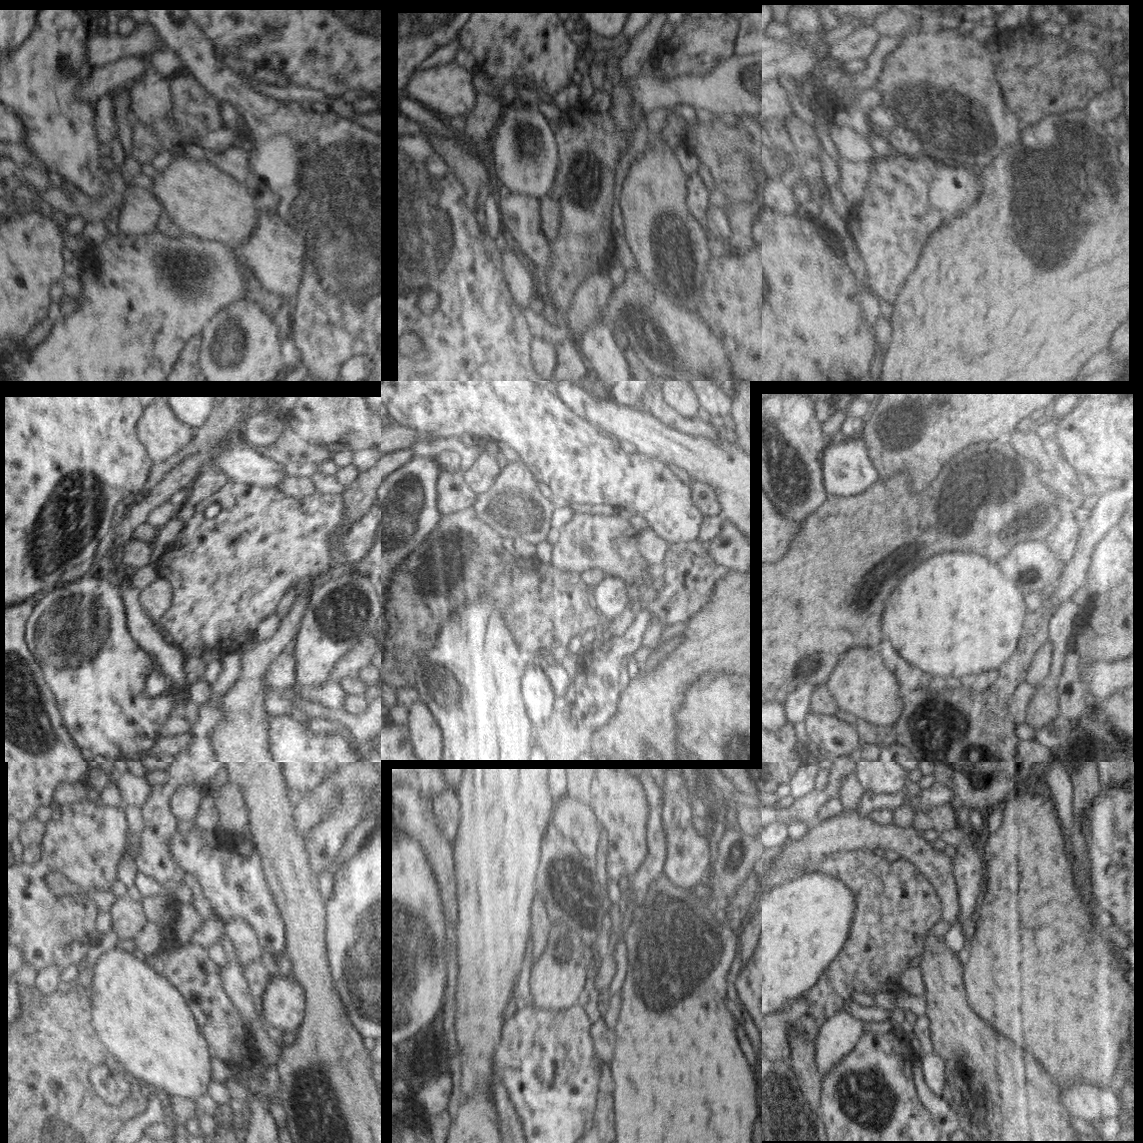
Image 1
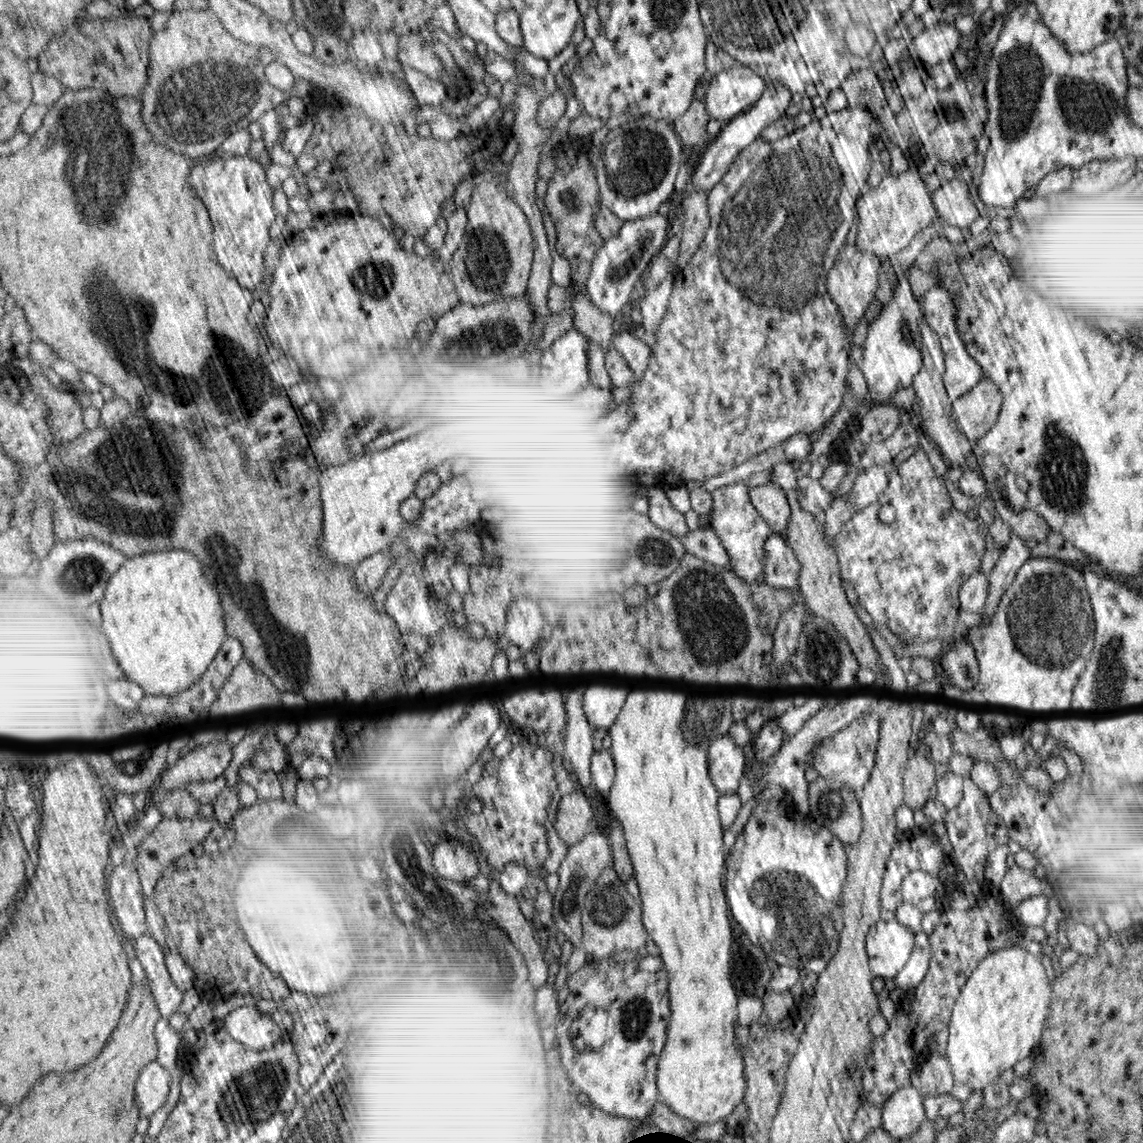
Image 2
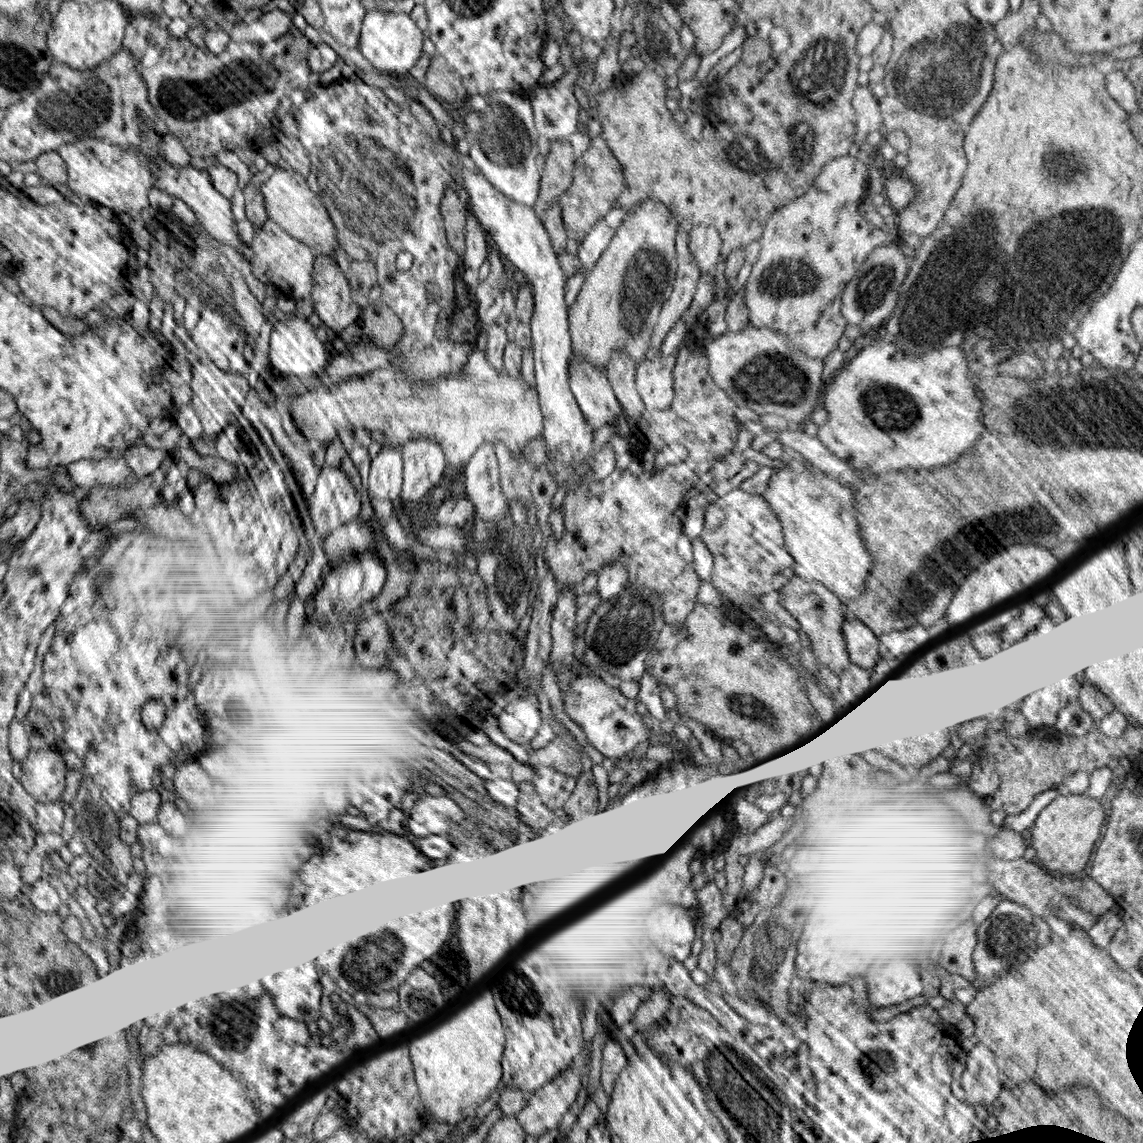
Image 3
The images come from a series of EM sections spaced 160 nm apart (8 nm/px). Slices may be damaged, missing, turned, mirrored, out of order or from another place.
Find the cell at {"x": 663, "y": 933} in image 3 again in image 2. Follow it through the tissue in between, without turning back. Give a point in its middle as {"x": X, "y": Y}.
{"x": 451, "y": 860}

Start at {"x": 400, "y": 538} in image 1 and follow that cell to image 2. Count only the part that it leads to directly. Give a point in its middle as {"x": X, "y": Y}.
{"x": 742, "y": 530}

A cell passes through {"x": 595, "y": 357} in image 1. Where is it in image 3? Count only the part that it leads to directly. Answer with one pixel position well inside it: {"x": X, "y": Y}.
{"x": 591, "y": 389}

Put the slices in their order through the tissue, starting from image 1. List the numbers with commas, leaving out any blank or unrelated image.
1, 2, 3

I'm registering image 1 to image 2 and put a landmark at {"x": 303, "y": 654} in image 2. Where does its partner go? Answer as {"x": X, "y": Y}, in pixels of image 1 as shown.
{"x": 810, "y": 649}

